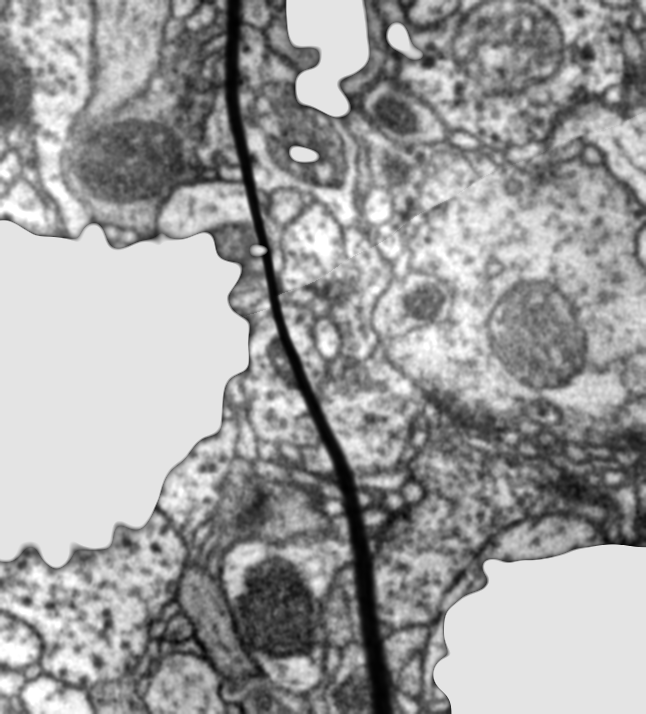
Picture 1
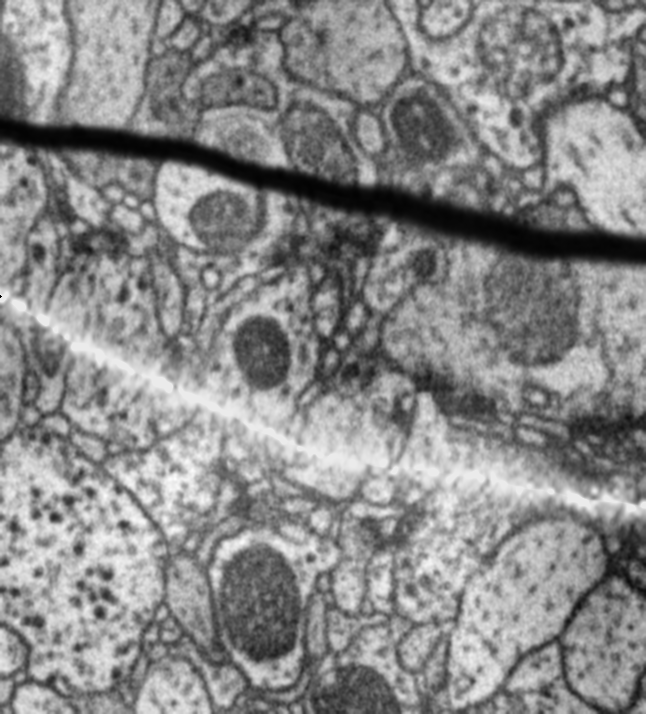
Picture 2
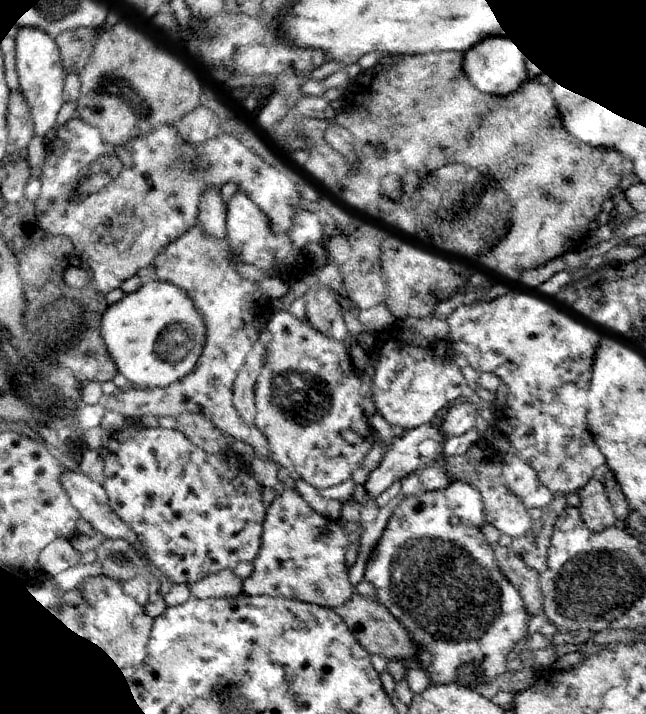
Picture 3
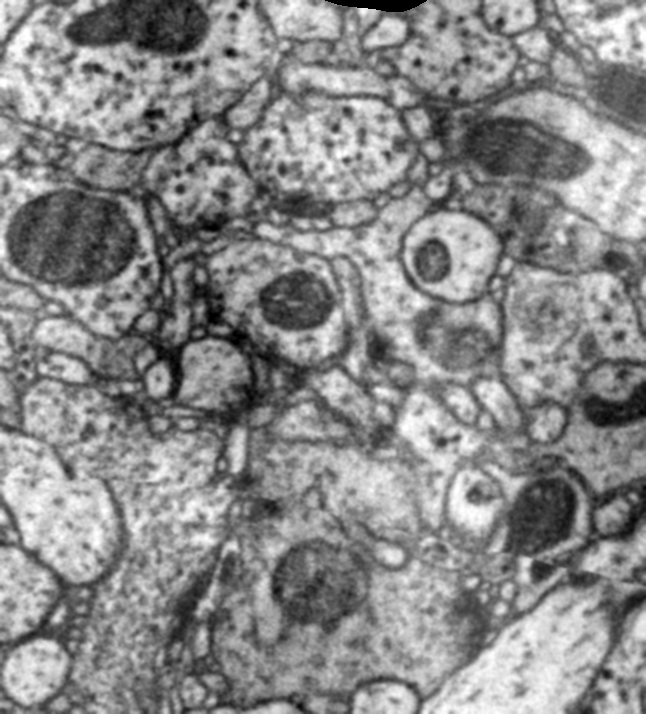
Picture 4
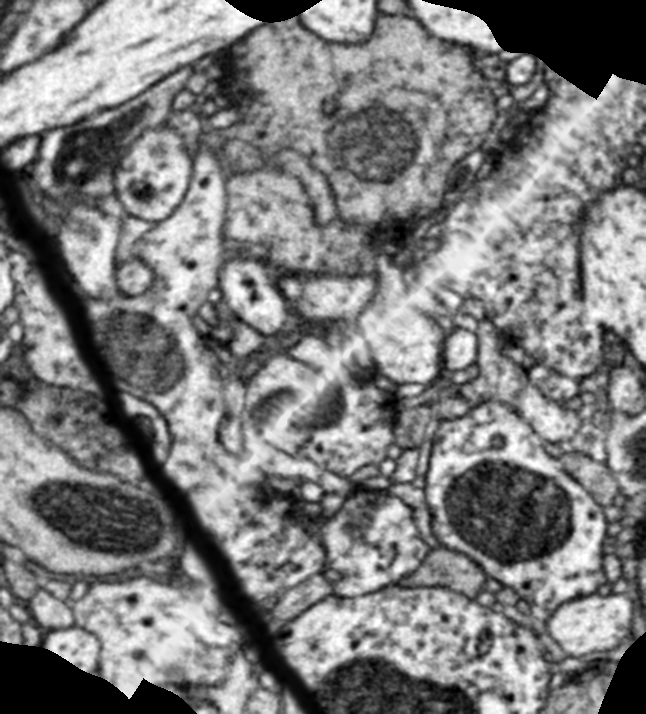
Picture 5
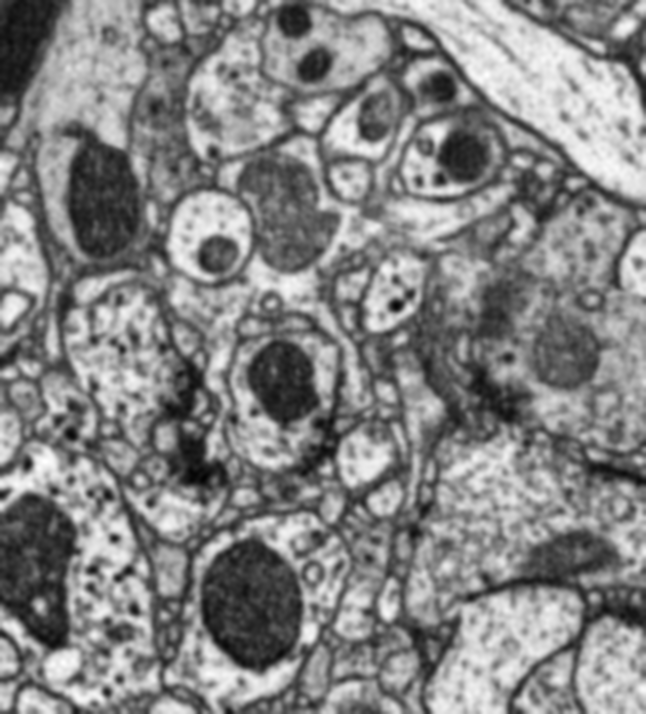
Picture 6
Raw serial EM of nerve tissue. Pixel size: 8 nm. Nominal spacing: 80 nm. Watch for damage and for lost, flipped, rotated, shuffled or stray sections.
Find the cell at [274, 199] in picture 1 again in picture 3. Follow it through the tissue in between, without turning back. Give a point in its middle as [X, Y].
[212, 217]

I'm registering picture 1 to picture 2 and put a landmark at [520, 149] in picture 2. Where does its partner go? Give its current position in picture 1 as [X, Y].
[509, 133]

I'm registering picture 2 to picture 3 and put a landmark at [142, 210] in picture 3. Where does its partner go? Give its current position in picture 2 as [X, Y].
[263, 155]

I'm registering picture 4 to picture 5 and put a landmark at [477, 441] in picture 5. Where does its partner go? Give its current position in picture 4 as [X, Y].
[121, 298]

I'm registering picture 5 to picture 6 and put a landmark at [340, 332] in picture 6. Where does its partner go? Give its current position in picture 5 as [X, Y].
[267, 348]

